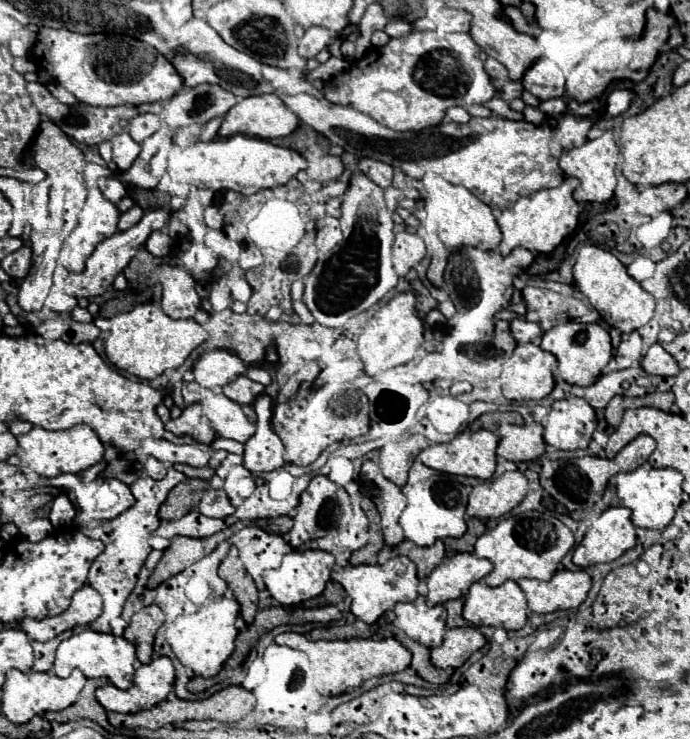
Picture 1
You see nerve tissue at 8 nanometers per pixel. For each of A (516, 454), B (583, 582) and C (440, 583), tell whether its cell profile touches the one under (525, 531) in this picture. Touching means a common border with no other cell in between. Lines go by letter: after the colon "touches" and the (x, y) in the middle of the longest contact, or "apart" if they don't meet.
A: apart
B: touches (538, 579)
C: touches (485, 559)

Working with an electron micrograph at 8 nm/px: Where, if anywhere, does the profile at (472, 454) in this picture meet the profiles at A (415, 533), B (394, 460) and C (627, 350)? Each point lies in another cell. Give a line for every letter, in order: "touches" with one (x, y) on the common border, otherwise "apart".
A: touches (443, 472)
B: touches (421, 450)
C: apart

